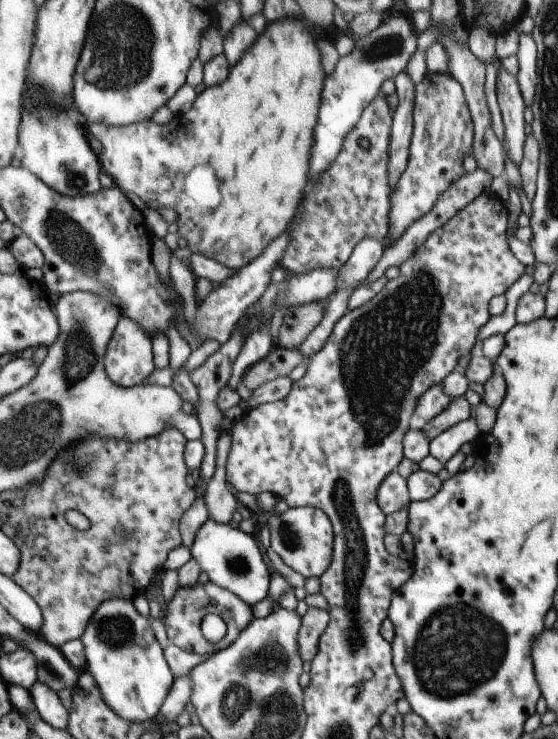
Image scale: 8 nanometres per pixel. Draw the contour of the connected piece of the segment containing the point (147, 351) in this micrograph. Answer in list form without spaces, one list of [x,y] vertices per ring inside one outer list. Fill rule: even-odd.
[[[119,318],[109,337],[106,350],[102,356],[103,372],[113,384],[122,387],[140,385],[153,368],[150,338],[145,336],[140,326],[128,318]]]

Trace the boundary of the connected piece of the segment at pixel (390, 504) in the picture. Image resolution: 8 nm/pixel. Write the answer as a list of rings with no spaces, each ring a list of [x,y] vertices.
[[[396,470],[387,474],[377,487],[376,503],[385,516],[406,507],[410,503],[406,478],[401,477]]]

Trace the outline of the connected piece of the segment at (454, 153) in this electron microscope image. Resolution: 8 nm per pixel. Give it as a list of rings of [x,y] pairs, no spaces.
[[[427,72],[421,82],[414,85],[414,101],[412,106],[412,133],[408,146],[408,159],[399,175],[397,182],[392,186],[388,194],[390,207],[388,212],[388,233],[386,240],[392,245],[405,229],[422,216],[425,216],[440,194],[448,186],[462,177],[465,172],[462,160],[472,146],[473,125],[470,112],[461,90],[461,85],[447,72]]]

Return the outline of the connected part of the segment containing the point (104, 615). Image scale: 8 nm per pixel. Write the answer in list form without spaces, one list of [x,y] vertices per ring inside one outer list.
[[[113,597],[102,600],[89,617],[79,640],[84,648],[84,670],[91,673],[103,702],[127,722],[141,722],[155,718],[174,678],[149,627],[148,618],[137,613],[132,599]]]

